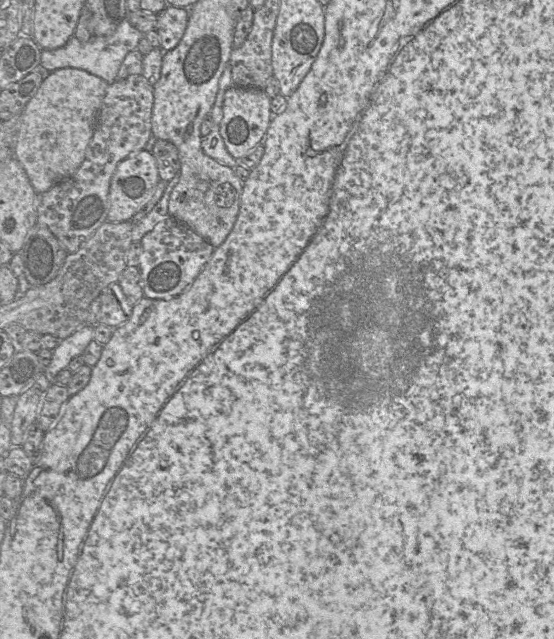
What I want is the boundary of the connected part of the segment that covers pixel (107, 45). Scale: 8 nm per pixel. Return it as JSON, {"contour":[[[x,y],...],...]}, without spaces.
{"contour":[[[125,18],[110,36],[92,36],[88,42],[81,42],[73,35],[61,48],[42,50],[40,65],[49,72],[66,67],[82,69],[110,84],[117,79],[118,71],[126,55],[137,49],[143,37],[145,33],[136,29],[128,18]]]}

